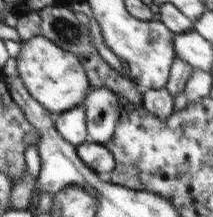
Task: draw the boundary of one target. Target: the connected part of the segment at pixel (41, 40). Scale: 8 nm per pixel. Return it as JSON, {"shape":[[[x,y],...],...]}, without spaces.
{"shape":[[[32,37],[21,41],[21,53],[16,57],[16,71],[33,100],[52,113],[65,112],[81,105],[90,92],[88,76],[79,58],[60,48],[46,37]]]}

